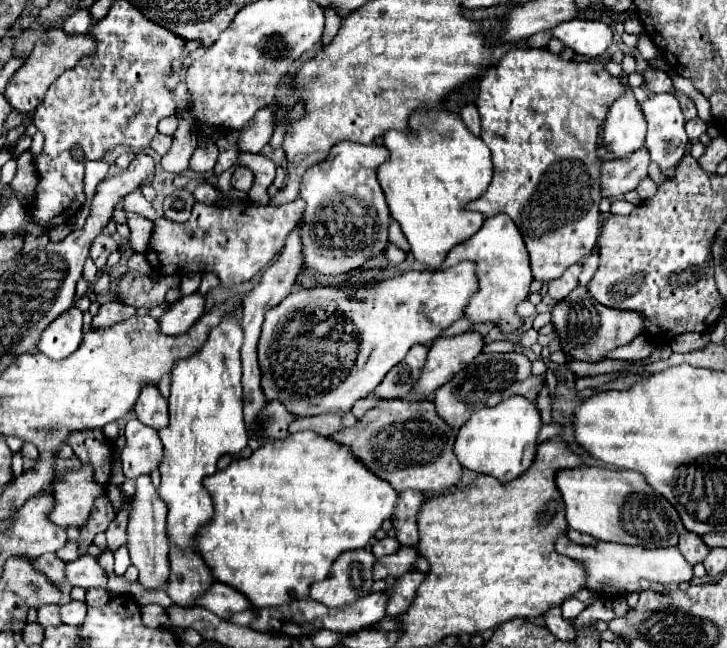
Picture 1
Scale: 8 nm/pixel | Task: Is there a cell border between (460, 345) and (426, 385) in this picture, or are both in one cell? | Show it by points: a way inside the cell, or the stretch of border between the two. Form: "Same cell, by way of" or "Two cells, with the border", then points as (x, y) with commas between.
Same cell, by way of (435, 376)

